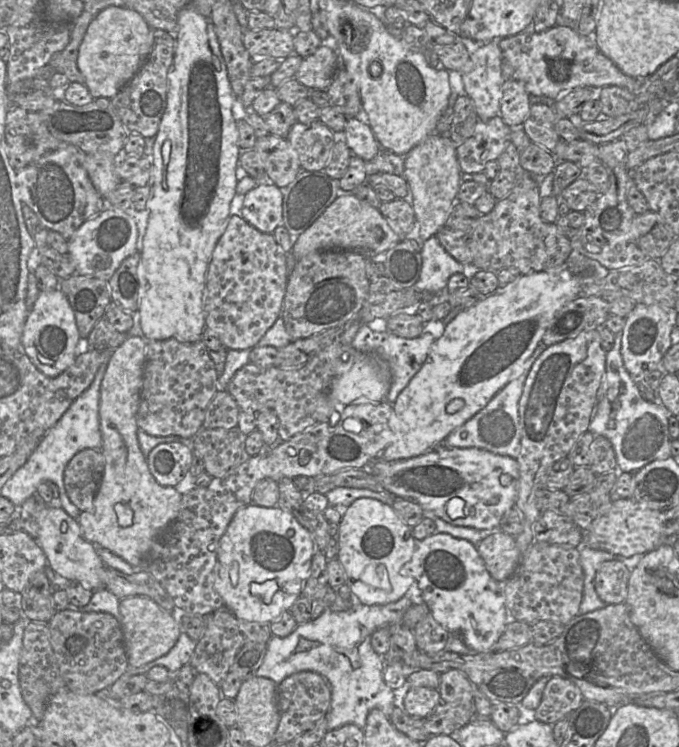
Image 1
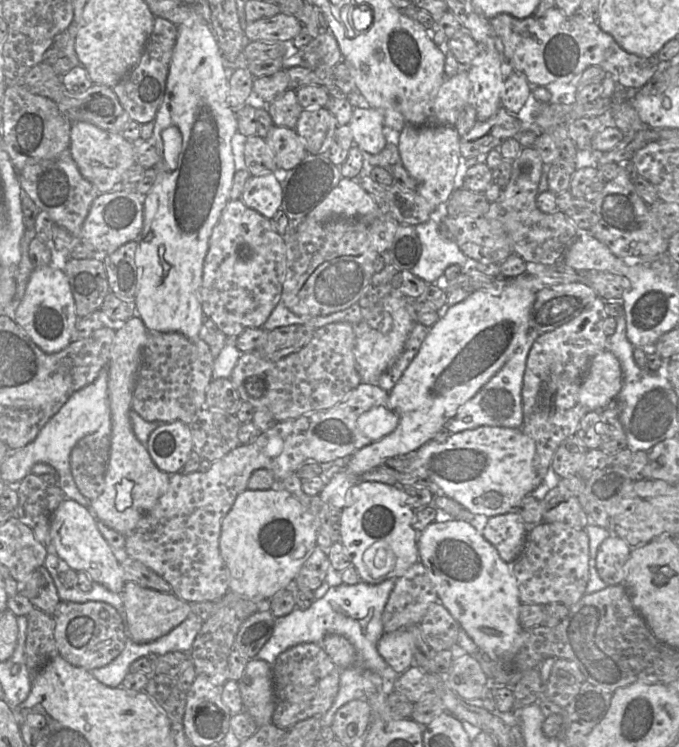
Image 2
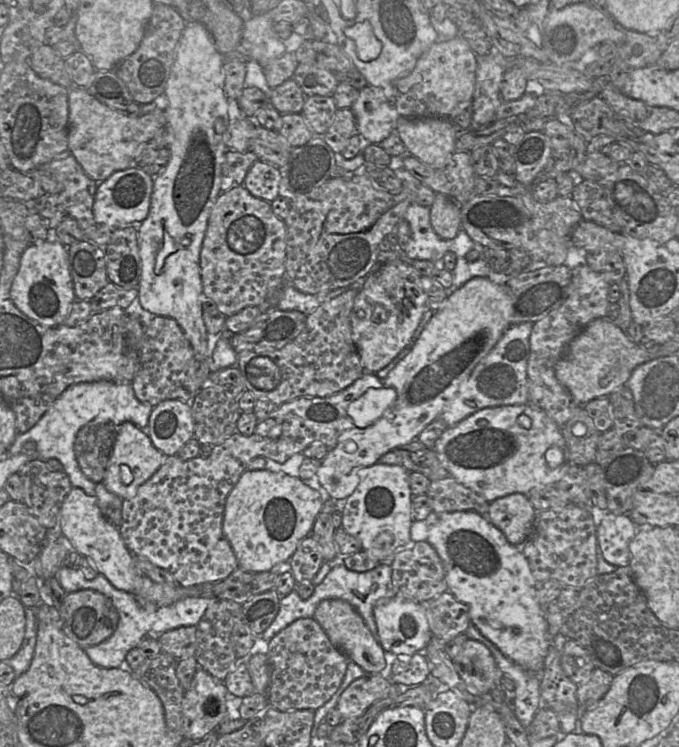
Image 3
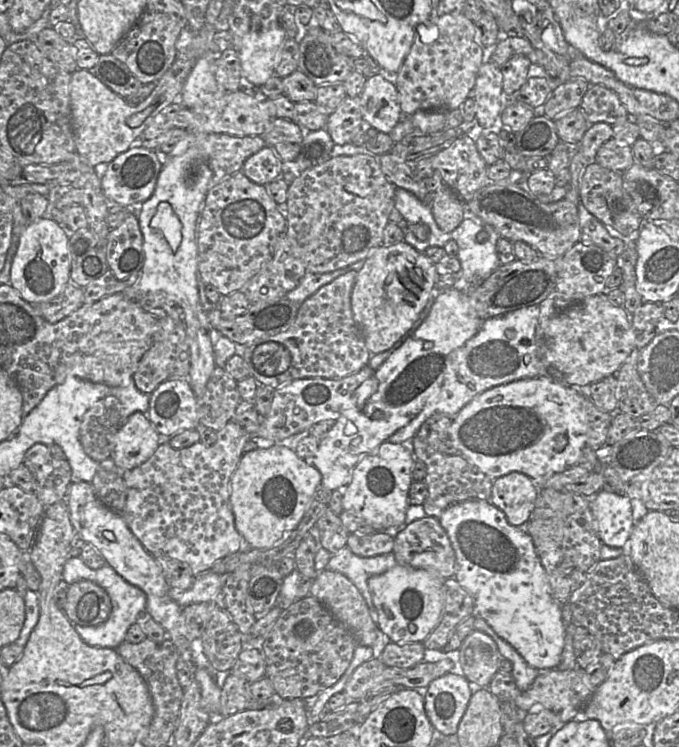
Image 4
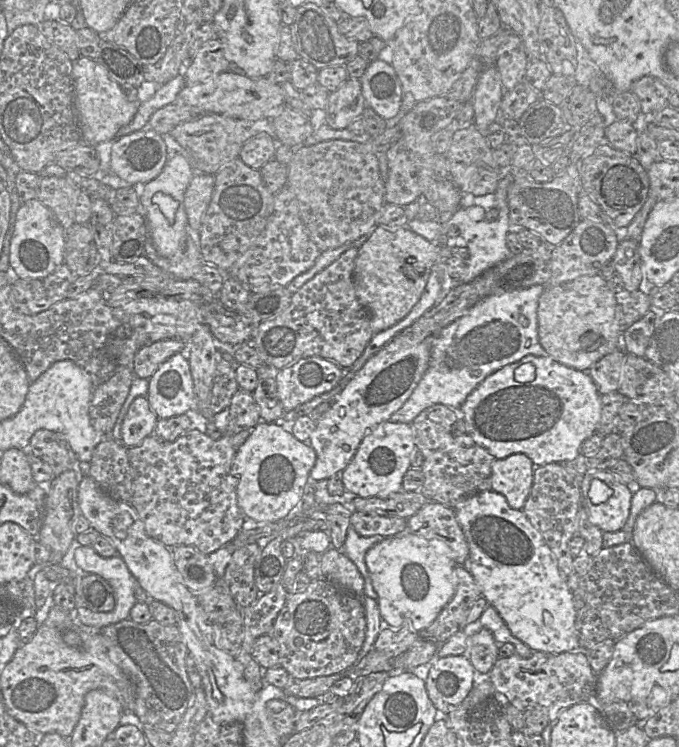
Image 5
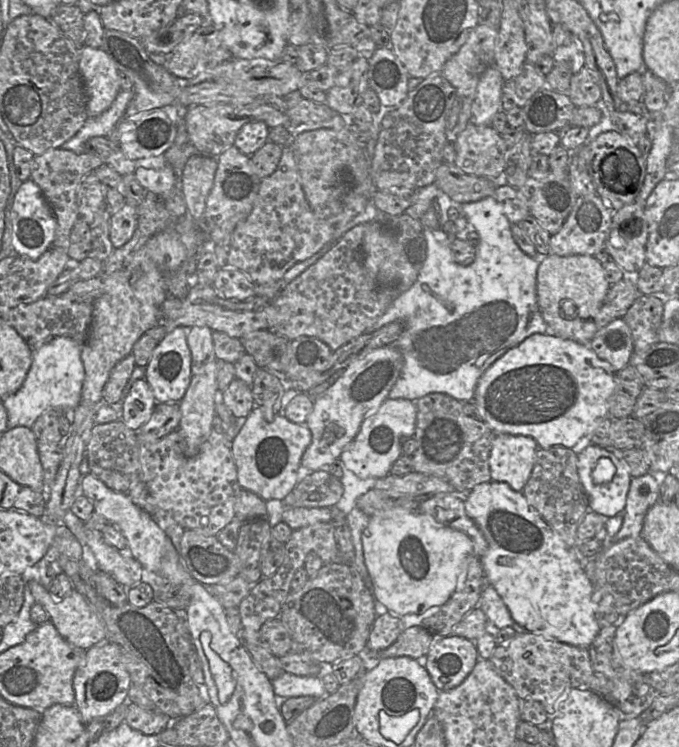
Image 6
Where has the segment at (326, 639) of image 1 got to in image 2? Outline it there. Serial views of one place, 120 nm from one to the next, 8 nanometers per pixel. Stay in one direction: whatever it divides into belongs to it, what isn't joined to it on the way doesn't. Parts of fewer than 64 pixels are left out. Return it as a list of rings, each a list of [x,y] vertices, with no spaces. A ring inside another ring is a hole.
[[[386,579],[378,584],[367,584],[360,581],[354,585],[344,583],[329,587],[325,595],[315,600],[312,605],[301,610],[297,607],[287,616],[276,618],[269,640],[261,648],[256,658],[272,666],[277,657],[287,649],[301,643],[320,643],[328,634],[337,634],[346,638],[356,651],[356,662],[353,666],[340,669],[338,692],[327,713],[321,716],[321,726],[331,726],[337,710],[346,703],[365,698],[365,671],[372,671],[383,677],[387,663],[377,650],[377,643],[383,632],[382,614],[394,586],[394,579]]]

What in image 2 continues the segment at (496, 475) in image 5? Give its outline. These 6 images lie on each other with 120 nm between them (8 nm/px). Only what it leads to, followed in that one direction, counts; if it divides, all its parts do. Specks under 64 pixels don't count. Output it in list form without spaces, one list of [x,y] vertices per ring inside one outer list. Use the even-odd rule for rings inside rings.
[[[516,511],[488,518],[483,537],[492,544],[500,558],[514,563],[523,550],[529,528]]]

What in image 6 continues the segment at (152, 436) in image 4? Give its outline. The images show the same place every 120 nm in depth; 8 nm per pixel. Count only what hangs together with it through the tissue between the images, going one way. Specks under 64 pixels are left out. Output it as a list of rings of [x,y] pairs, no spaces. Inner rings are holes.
[[[146,379],[135,381],[123,401],[121,419],[133,431],[138,431],[150,419],[156,400]]]

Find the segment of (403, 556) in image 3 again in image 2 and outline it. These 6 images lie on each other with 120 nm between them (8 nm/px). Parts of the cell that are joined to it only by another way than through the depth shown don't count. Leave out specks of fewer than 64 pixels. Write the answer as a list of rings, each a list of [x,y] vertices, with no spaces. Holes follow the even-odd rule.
[[[420,561],[402,576],[394,579],[394,586],[382,614],[384,633],[410,625],[419,625],[429,606],[438,601],[427,572]]]

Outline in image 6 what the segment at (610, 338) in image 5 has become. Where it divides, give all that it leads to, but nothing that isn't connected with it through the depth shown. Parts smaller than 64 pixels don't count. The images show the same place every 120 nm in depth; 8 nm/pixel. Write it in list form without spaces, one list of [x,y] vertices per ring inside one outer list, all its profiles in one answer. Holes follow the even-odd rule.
[[[547,254],[540,257],[537,271],[537,303],[550,334],[590,345],[597,331],[597,316],[603,305],[609,282],[601,263],[595,256],[558,256]]]

